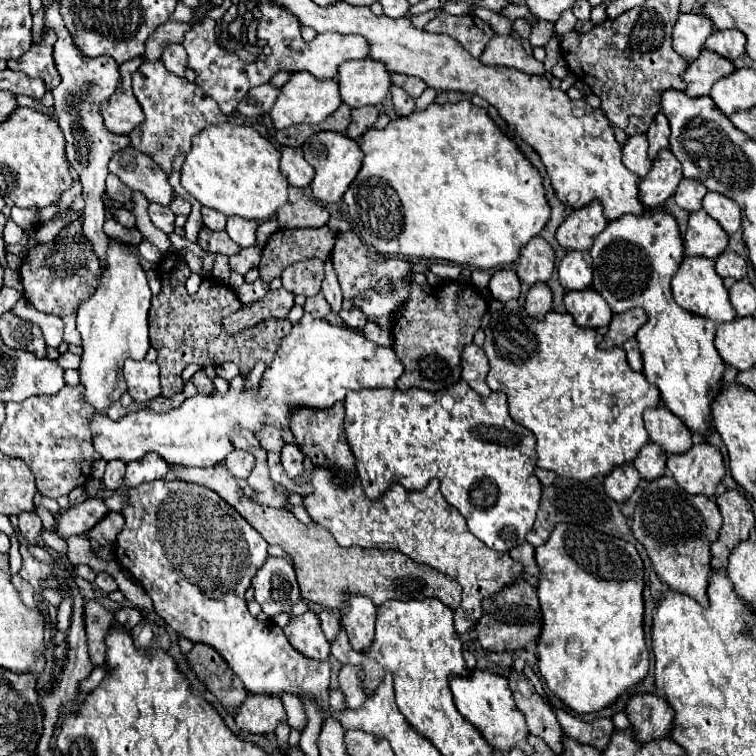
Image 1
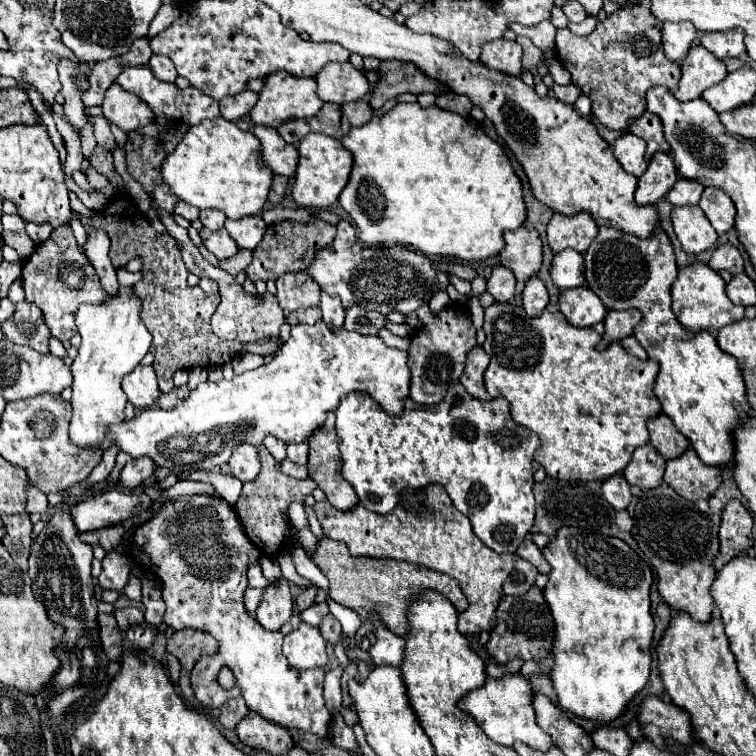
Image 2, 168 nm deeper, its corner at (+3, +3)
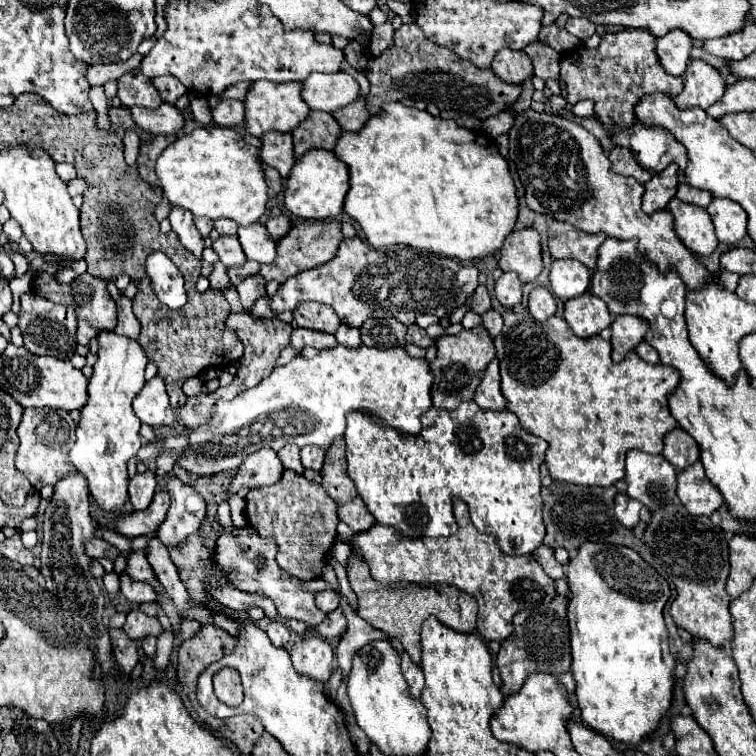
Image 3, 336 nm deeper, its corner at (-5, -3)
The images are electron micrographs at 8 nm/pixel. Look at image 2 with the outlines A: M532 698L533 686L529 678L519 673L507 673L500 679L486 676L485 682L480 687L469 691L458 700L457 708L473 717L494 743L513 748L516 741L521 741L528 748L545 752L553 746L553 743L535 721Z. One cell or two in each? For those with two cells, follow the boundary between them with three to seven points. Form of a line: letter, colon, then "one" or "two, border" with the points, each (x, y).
A: one

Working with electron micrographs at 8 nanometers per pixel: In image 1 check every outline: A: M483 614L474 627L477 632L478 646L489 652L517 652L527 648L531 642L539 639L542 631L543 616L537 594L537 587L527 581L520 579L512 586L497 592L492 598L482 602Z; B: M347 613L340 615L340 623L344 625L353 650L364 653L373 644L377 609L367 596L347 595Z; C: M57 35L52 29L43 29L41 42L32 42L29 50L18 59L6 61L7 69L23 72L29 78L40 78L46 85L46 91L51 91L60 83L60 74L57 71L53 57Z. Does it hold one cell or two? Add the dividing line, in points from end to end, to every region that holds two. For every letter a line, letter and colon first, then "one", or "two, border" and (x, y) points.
A: one
B: one
C: one

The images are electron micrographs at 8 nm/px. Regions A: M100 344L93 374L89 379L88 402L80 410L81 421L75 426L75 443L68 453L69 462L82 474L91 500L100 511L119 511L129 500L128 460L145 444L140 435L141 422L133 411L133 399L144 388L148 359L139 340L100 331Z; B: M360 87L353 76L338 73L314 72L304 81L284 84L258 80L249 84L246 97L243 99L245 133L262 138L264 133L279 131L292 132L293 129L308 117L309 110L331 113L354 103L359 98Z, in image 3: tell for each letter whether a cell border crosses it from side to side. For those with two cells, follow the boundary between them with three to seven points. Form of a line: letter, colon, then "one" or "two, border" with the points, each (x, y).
A: one
B: two, border (301, 82), (300, 97), (309, 109)

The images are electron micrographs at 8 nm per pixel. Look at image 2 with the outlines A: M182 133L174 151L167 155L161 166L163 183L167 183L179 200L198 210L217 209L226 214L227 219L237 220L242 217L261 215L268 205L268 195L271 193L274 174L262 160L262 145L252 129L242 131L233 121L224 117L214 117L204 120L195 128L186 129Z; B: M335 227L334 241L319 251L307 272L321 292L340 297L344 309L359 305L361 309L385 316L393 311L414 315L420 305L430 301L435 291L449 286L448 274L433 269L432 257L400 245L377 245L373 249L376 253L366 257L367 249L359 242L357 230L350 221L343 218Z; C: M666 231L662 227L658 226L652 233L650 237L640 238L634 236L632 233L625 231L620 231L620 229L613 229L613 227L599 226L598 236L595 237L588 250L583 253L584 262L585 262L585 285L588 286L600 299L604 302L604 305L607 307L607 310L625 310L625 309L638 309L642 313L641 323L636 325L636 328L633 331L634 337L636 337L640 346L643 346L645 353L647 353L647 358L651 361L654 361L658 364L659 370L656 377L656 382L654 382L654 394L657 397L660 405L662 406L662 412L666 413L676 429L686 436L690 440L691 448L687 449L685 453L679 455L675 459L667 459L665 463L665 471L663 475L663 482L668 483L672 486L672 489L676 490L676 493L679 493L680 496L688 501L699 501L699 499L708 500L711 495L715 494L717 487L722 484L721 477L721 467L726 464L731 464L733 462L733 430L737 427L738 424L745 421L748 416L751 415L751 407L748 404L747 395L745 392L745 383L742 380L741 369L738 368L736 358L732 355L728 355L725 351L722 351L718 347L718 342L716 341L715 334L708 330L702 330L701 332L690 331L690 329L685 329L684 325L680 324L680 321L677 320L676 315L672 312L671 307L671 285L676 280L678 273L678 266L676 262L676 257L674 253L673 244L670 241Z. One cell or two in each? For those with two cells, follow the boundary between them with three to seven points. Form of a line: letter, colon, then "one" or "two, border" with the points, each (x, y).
A: one
B: one
C: two, border (691, 448), (705, 463), (720, 467)

